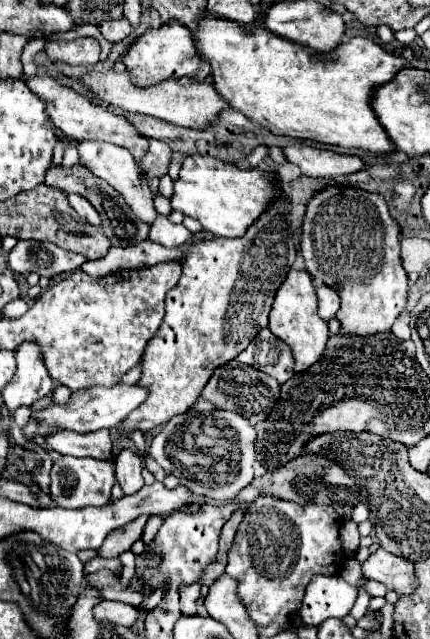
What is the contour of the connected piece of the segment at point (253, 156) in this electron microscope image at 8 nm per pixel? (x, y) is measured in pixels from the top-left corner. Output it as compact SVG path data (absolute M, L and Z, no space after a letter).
M258 146L255 148L246 160L252 168L256 168L258 164L268 156L269 149L267 146Z

